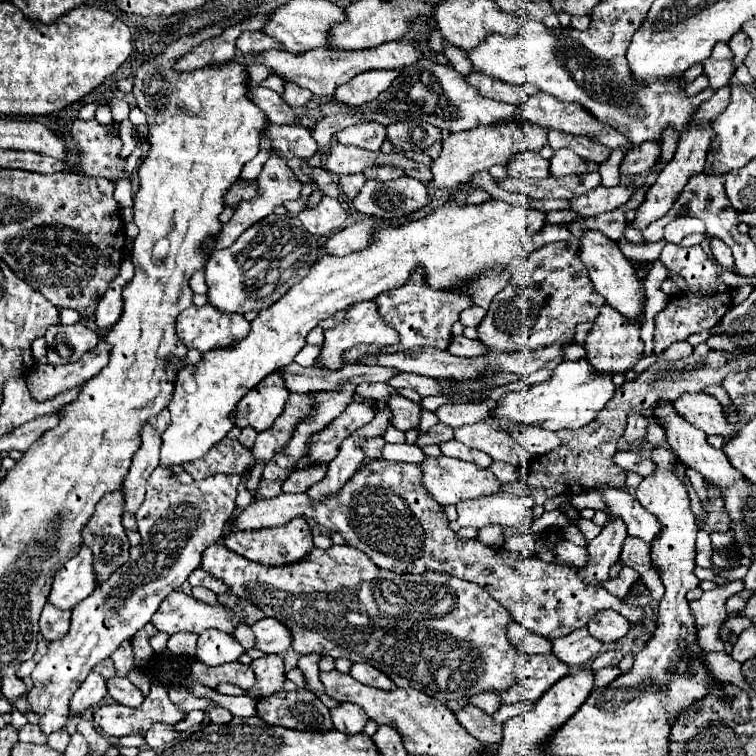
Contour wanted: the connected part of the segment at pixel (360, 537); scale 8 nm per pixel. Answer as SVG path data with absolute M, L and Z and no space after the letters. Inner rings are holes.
M374 459L360 467L356 475L342 487L338 495L332 499L324 499L320 503L312 503L308 495L304 493L280 493L272 499L252 499L252 503L242 509L234 521L232 527L238 531L246 529L262 529L262 527L276 527L284 525L294 517L314 517L322 527L330 531L342 533L348 545L358 547L364 551L372 563L376 563L382 569L400 571L400 573L424 573L424 571L444 571L450 575L456 575L460 579L468 579L472 583L478 583L484 587L518 623L522 623L526 629L546 637L556 639L562 635L568 635L570 631L578 627L586 627L588 619L598 609L616 609L620 607L622 599L610 595L602 585L586 585L578 579L576 571L570 567L556 567L554 563L544 563L536 555L530 553L508 553L504 549L494 549L482 545L478 539L456 539L456 533L448 527L448 519L442 513L440 505L434 499L428 499L424 495L424 487L420 487L420 465L416 463L402 463L402 461L386 461L386 459Z

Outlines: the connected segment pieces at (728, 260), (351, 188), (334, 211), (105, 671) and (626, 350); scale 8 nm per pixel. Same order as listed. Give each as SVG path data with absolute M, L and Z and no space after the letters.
M712 239L710 245L712 245L712 253L714 253L716 261L718 261L722 267L734 267L732 251L730 251L730 247L728 247L724 241L720 241L720 239Z
M356 173L356 175L340 175L340 185L342 185L344 193L346 193L350 199L354 199L356 191L364 185L364 181L366 181L366 177L364 177L362 173Z
M324 195L318 205L304 207L298 213L298 219L312 235L332 235L334 231L344 227L346 211L336 199Z
M104 659L104 661L100 661L100 663L94 667L94 671L96 671L98 675L102 675L104 679L110 679L110 677L116 675L116 667L114 667L112 659Z
M604 303L600 315L594 319L594 327L586 337L586 357L592 363L592 369L616 375L632 369L632 365L644 351L644 343L640 339L640 325L640 319L624 319L624 315L620 315L614 307Z

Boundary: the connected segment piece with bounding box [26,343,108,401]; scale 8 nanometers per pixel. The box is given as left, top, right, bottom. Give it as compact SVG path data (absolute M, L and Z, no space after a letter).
M98 343L92 351L84 353L80 361L66 363L66 365L44 365L36 363L32 371L26 375L26 385L36 401L48 401L64 391L70 391L72 387L84 383L84 379L90 379L108 363L108 345Z

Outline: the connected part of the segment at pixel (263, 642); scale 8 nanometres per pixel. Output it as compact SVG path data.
M260 619L254 625L250 625L256 637L256 647L264 653L284 653L290 647L292 635L290 631L276 619Z

